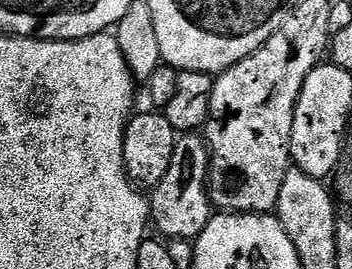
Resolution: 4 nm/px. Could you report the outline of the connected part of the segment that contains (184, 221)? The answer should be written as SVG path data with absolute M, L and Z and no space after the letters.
M177 136L174 155L170 161L170 171L162 179L162 183L151 190L149 205L151 207L151 220L153 226L162 233L161 236L171 240L194 241L206 227L212 216L212 204L208 198L208 170L210 168L210 154L208 143L203 136L184 137Z

